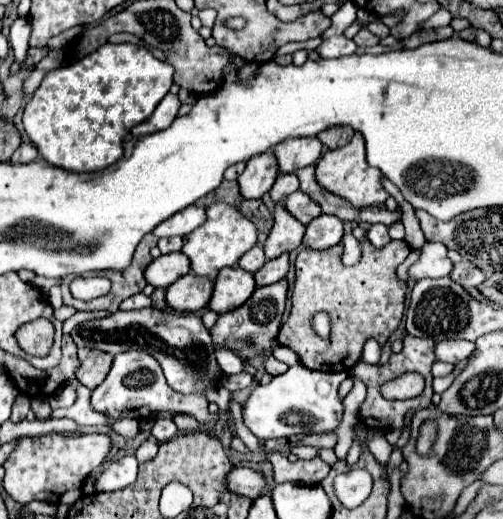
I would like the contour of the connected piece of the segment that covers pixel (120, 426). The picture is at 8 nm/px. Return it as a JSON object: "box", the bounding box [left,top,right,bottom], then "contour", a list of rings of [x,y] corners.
{"box":[113,417,139,439],"contour":[[[129,417],[119,419],[113,425],[113,431],[119,433],[119,435],[123,435],[123,437],[127,437],[127,439],[133,439],[133,437],[139,435],[139,421],[137,419],[129,419]]]}

